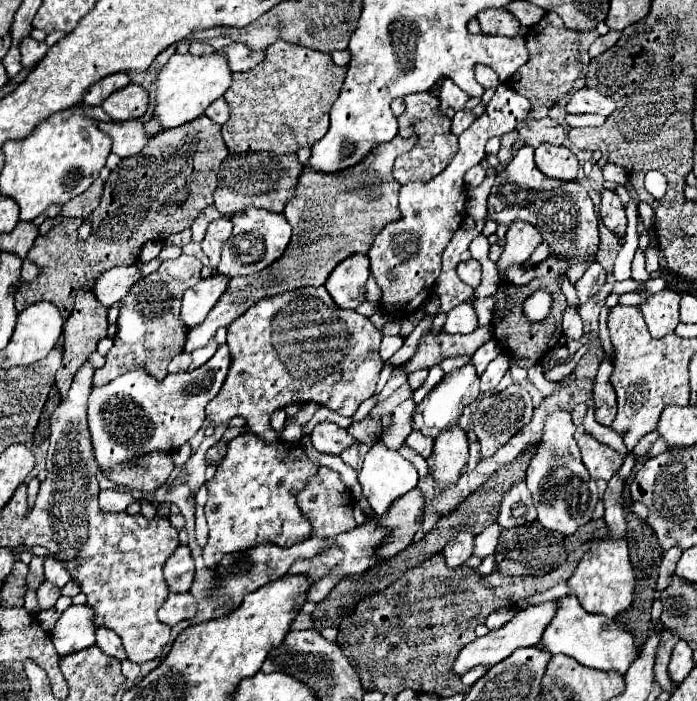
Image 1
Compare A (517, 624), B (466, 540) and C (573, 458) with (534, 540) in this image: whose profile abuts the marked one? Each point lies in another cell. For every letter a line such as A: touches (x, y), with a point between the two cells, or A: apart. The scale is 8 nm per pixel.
A: apart
B: apart
C: touches (560, 532)

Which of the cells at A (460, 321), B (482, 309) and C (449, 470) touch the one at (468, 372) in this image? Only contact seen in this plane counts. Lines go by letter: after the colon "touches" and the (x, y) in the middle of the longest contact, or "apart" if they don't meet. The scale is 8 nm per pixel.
A: apart
B: apart
C: touches (444, 430)

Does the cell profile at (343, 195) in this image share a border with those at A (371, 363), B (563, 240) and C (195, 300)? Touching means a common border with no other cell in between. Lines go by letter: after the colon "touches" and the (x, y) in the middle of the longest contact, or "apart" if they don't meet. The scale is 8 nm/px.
A: touches (271, 296)
B: apart
C: touches (212, 307)

